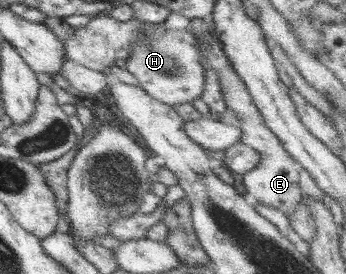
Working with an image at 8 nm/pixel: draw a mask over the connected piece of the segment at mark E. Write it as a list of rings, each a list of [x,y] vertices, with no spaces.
[[[195,18],[190,20],[192,32],[198,38],[201,38],[200,48],[205,52],[206,67],[211,68],[218,77],[220,90],[223,92],[225,104],[232,112],[235,112],[236,118],[239,118],[237,124],[239,130],[243,132],[241,142],[249,146],[249,148],[259,152],[259,163],[251,169],[251,171],[243,173],[243,184],[245,190],[249,194],[253,194],[257,202],[273,207],[279,212],[290,216],[294,211],[299,201],[302,201],[302,192],[300,186],[299,168],[302,166],[283,148],[282,142],[267,128],[261,113],[257,110],[253,99],[247,91],[243,80],[237,75],[233,69],[229,57],[225,51],[221,49],[221,41],[217,39],[213,29],[213,23],[210,18],[204,22],[202,19]]]

